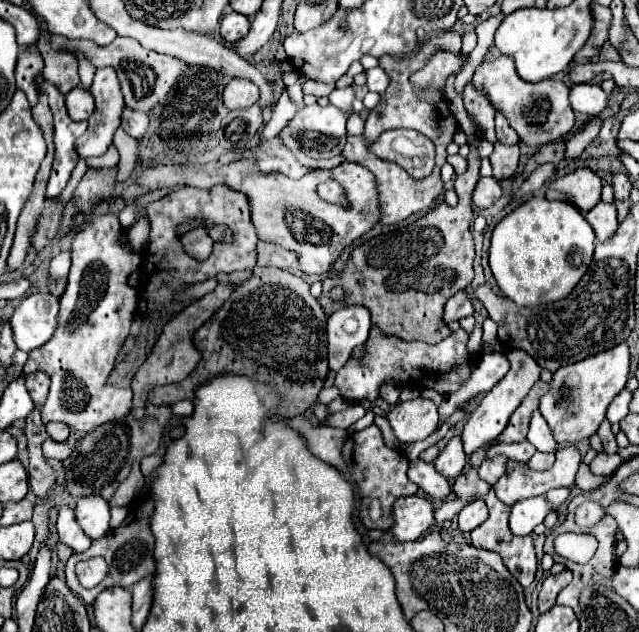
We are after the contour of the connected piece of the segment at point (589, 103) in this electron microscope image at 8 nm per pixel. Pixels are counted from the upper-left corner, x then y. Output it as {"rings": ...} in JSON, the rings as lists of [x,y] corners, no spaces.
{"rings":[[[581,83],[571,87],[571,105],[579,113],[597,117],[609,109],[609,97],[599,85]]]}

